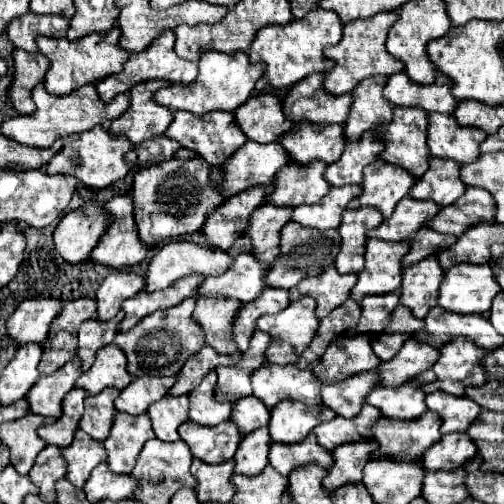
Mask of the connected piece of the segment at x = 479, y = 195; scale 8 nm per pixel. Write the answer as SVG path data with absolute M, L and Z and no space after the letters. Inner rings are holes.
M466 186L466 192L446 208L428 220L428 228L436 228L436 232L446 232L452 236L460 236L464 228L478 224L480 220L494 220L494 200L492 194L480 186Z

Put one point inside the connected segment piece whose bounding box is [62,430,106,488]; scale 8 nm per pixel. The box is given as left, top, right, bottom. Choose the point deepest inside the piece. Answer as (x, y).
(84, 454)

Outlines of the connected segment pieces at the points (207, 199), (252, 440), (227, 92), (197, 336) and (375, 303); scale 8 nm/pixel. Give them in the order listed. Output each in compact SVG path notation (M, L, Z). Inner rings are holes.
M200 158L186 162L168 160L136 172L130 194L134 200L134 220L138 236L144 246L156 246L164 240L192 234L202 228L208 212L214 210L220 202L224 202L218 188L210 184L210 176L220 182L220 170ZM206 184L208 190L204 190Z
M260 428L242 438L236 454L234 454L234 474L256 476L268 464L268 430Z
M206 52L198 62L198 70L200 70L198 78L192 84L188 84L188 86L176 86L176 84L166 86L154 94L154 100L160 106L170 108L172 112L186 110L194 116L204 116L204 114L214 112L214 110L234 112L238 106L242 106L250 98L254 84L262 76L262 68L258 64L252 64L248 60L246 52L234 52L234 54Z
M194 298L182 300L180 304L166 308L166 310L156 310L152 314L148 314L144 320L140 320L140 324L136 324L136 328L124 332L124 334L116 334L114 344L120 346L128 358L128 374L132 378L140 378L140 376L176 376L178 370L182 368L184 360L188 360L188 356L196 354L202 346L204 346L204 336L200 332L200 328L196 328L196 324L192 324L192 312L194 312Z
M388 292L380 296L366 296L364 298L364 334L382 332L388 326L392 310L398 306L400 292Z

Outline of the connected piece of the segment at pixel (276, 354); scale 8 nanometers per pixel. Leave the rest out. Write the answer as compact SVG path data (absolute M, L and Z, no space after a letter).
M300 298L300 300L290 302L290 306L284 312L260 316L260 320L256 322L258 330L264 330L272 338L266 348L266 354L264 354L266 364L294 364L300 358L300 354L304 352L306 344L312 340L312 336L316 334L316 328L318 328L314 308L316 308L316 304L312 298Z

